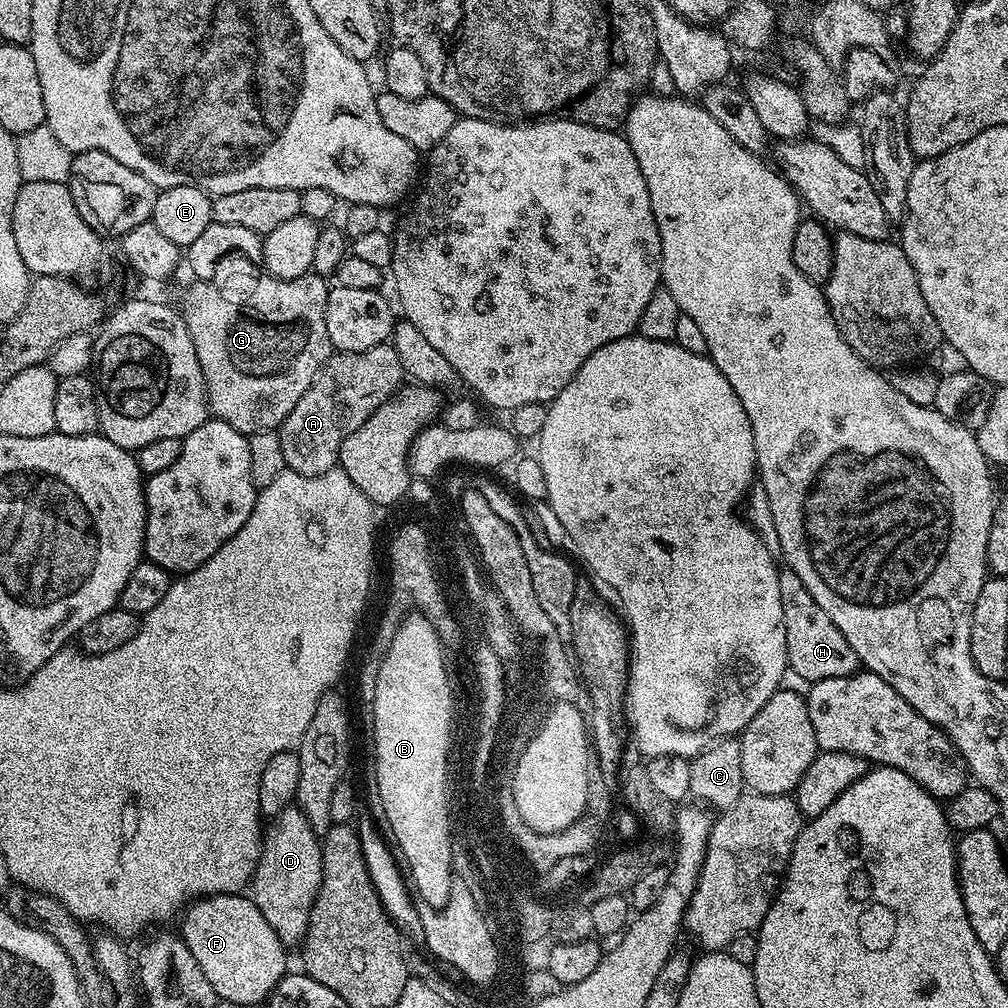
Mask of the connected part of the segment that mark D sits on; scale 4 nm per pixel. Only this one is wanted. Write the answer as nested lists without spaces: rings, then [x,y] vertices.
[[[298,806],[284,808],[271,817],[262,836],[260,857],[250,881],[250,899],[262,910],[262,918],[284,943],[285,949],[303,945],[310,922],[310,910],[322,882],[322,840],[313,831],[306,814]]]

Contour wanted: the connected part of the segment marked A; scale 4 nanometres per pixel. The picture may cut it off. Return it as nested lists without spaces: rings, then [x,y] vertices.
[[[391,343],[361,352],[333,351],[318,370],[314,382],[310,382],[306,394],[298,398],[298,406],[294,406],[280,424],[285,469],[303,476],[317,476],[337,467],[342,442],[350,438],[378,406],[392,399],[405,380],[404,367]]]

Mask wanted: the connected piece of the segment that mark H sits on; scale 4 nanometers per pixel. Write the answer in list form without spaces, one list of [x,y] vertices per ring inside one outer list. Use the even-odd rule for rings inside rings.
[[[787,566],[781,567],[779,574],[788,667],[812,683],[824,681],[826,678],[852,676],[859,671],[857,654],[850,650],[849,642],[843,638],[842,632],[834,626],[834,622],[830,621],[822,606],[814,601],[798,574],[794,574],[794,570]]]

